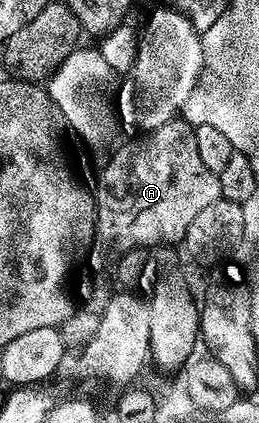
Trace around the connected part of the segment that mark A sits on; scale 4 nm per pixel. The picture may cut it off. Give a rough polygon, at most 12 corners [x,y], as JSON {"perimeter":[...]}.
{"perimeter":[[192,125],[116,147],[93,188],[119,244],[182,245],[221,198]]}

